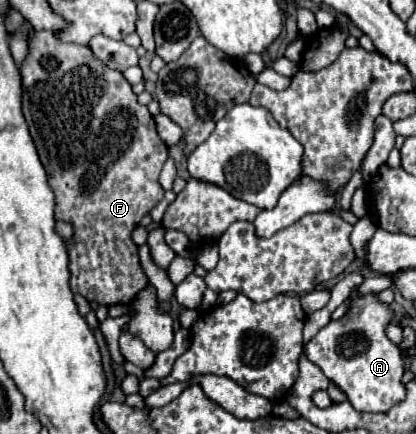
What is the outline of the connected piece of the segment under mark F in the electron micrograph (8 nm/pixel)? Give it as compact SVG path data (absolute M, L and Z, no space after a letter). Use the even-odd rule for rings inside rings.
M51 31L33 33L27 59L21 67L21 77L23 115L47 171L49 187L57 197L55 219L75 227L69 245L71 289L87 301L97 301L101 305L129 305L135 295L149 285L139 263L137 245L131 241L131 233L165 193L159 185L159 173L169 151L157 135L153 115L145 105L139 105L137 95L121 71L101 63L89 47L63 43Z

